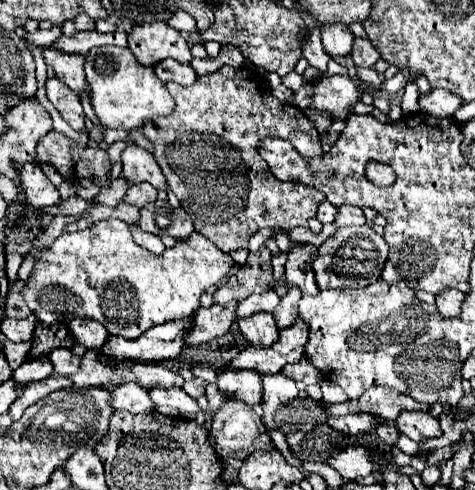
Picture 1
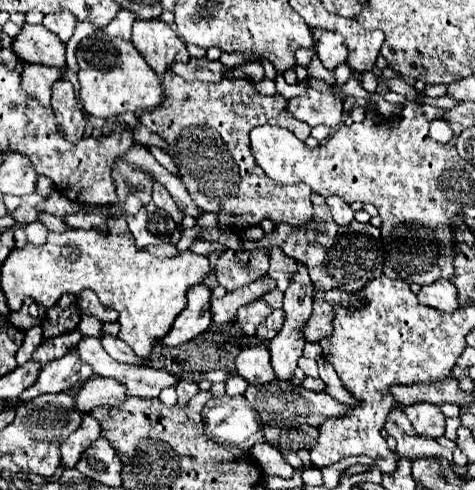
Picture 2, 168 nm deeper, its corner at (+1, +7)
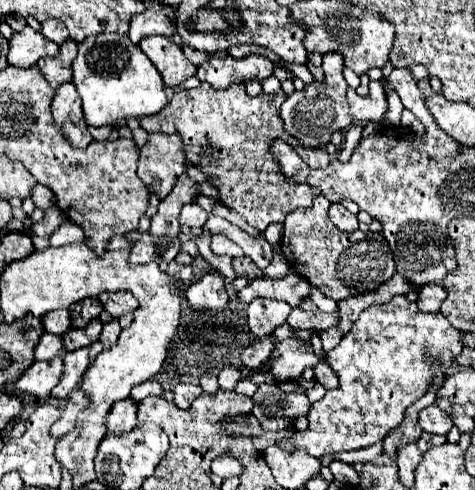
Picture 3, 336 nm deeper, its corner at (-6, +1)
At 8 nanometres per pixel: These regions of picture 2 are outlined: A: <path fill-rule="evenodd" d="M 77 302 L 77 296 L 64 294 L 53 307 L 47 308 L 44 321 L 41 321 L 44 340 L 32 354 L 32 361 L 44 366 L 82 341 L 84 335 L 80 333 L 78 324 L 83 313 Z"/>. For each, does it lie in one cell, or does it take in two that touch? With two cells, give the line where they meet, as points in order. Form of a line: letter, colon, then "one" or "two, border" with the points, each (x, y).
A: two, border (77, 328), (60, 335), (44, 340)

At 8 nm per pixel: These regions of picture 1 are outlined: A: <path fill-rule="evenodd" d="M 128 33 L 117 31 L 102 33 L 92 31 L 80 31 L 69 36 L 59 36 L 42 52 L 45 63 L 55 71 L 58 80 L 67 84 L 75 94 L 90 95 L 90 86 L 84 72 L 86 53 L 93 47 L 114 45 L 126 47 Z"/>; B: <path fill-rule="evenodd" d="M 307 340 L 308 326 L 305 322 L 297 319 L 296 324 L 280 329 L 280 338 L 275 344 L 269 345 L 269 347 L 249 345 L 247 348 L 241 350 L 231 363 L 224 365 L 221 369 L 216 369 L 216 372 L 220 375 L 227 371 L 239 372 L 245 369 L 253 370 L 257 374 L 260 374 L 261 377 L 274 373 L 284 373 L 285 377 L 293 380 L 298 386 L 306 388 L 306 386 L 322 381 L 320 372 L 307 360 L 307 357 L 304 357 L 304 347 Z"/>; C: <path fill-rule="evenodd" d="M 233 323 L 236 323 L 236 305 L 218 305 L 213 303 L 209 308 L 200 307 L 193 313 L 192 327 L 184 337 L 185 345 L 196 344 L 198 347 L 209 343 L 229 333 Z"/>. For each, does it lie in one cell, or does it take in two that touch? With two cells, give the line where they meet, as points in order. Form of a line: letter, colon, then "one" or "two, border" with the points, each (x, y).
A: two, border (51, 47), (67, 52), (83, 55)
B: two, border (303, 356), (295, 362), (289, 362), (280, 372)
C: one

